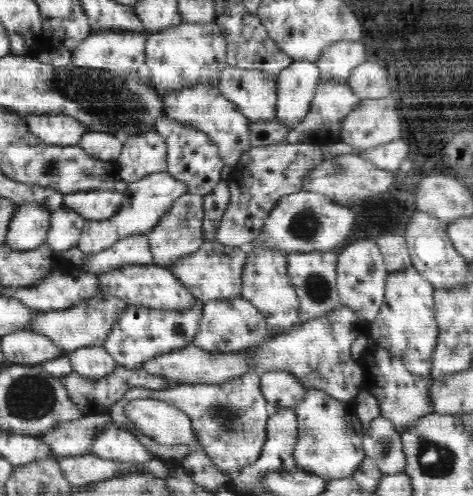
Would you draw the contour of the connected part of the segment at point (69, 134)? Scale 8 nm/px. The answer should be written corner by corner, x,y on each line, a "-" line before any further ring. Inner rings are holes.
25,114
22,118
33,135
51,145
78,144
86,132
79,120
67,115

